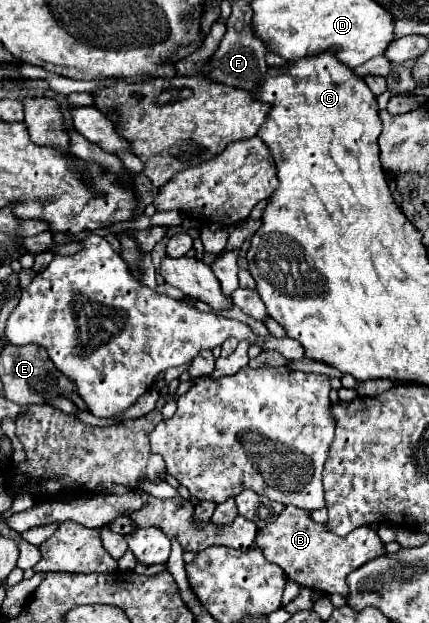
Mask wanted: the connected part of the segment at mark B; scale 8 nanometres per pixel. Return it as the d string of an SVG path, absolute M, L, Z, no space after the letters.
M286 505L274 523L258 531L256 545L264 551L270 563L280 565L288 579L296 581L298 585L326 595L340 593L344 597L348 595L346 577L352 573L352 569L358 569L368 561L386 555L384 543L370 525L354 529L348 537L338 537L324 523L316 523L310 517L310 511L298 509L294 505Z

